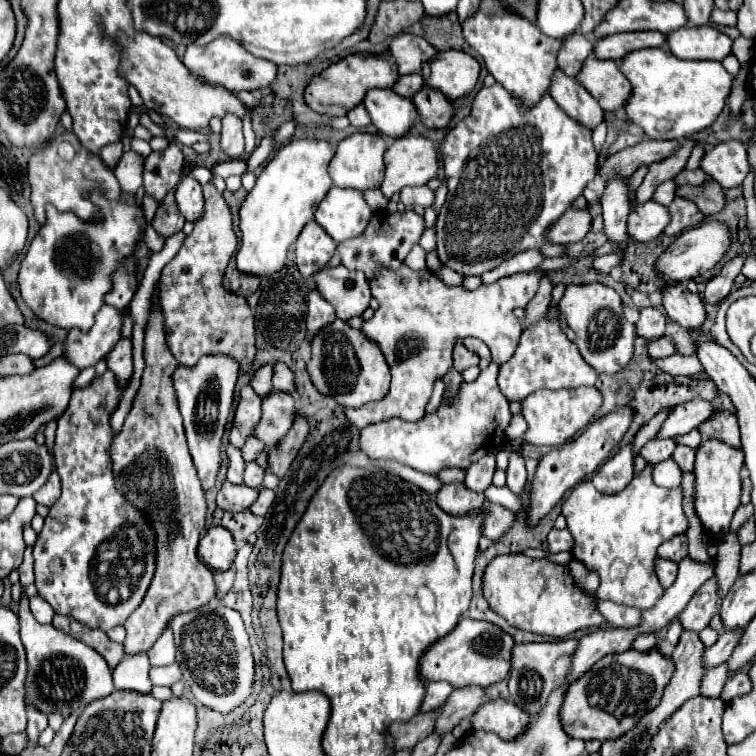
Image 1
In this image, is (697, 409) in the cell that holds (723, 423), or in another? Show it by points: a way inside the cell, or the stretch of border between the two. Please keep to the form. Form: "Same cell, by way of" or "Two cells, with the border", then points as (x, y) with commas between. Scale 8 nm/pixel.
Two cells, with the border (697, 430), (700, 424), (705, 423), (706, 420), (711, 419), (711, 417), (716, 414), (718, 406)

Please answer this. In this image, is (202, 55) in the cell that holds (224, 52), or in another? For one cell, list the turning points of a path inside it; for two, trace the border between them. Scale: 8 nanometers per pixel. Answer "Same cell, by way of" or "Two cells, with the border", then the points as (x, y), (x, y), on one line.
Same cell, by way of (213, 48)

